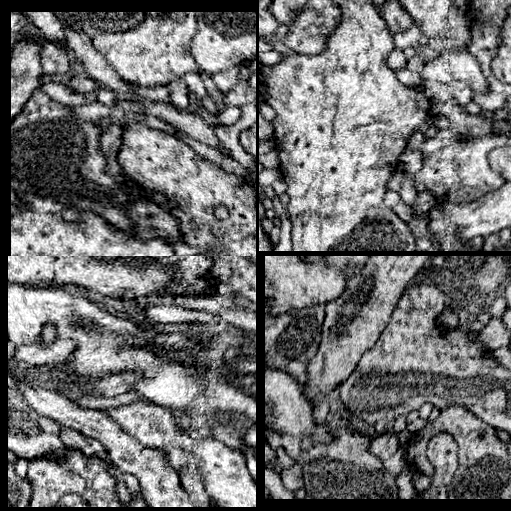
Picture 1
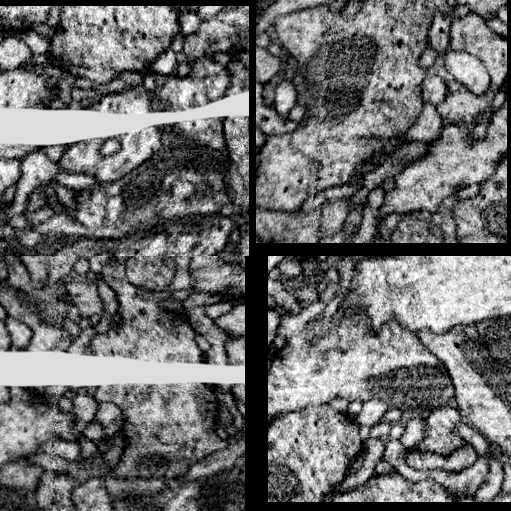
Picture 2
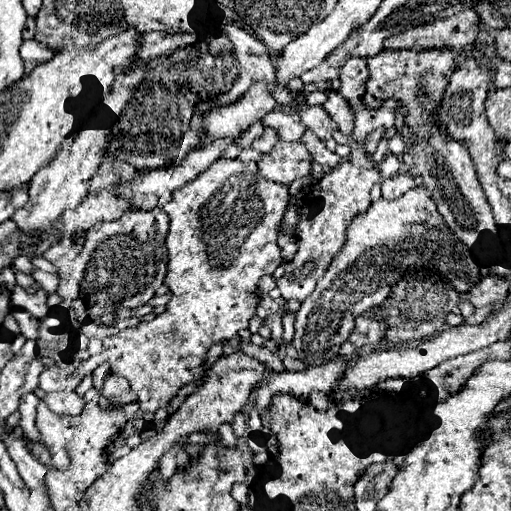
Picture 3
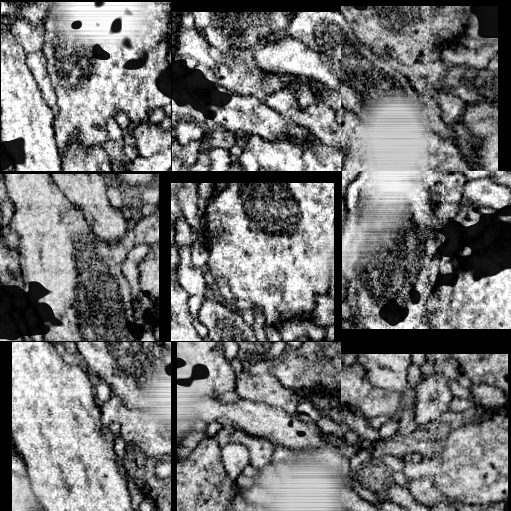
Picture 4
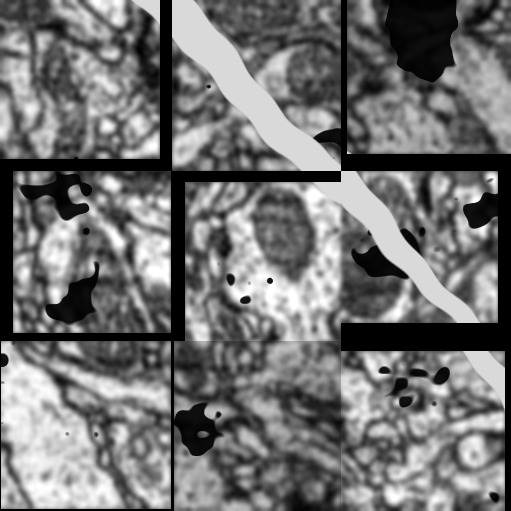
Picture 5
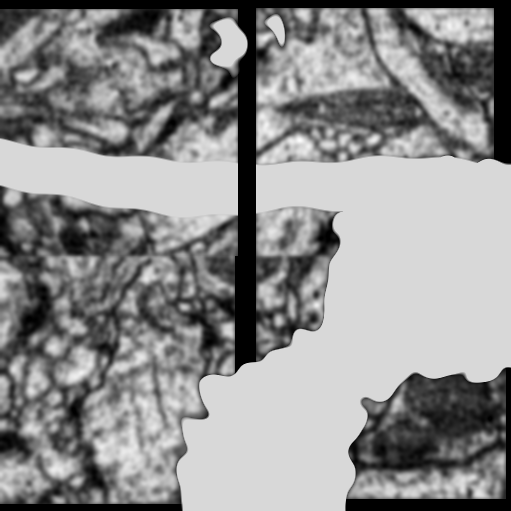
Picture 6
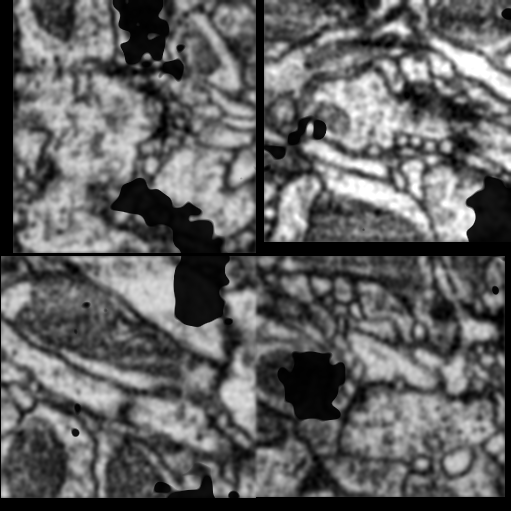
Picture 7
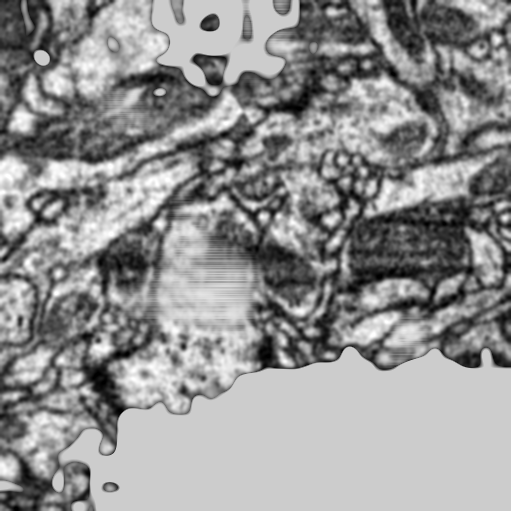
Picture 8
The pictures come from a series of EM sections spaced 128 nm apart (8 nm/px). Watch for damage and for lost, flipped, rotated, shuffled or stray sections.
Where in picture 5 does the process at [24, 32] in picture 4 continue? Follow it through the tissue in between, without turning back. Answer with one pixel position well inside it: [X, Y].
[19, 42]

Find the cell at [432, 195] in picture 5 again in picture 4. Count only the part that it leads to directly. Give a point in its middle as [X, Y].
[473, 172]

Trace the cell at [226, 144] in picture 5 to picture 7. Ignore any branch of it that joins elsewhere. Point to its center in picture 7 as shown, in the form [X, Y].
[21, 395]

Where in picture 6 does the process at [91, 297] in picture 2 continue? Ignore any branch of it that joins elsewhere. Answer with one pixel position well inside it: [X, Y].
[81, 363]

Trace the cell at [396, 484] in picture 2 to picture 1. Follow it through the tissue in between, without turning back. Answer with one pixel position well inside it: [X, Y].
[132, 55]

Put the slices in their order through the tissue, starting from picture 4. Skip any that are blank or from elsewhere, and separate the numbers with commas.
4, 5, 3, 7, 8, 1, 6, 2

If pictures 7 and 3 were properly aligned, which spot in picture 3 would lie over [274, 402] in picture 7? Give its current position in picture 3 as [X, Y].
[493, 404]

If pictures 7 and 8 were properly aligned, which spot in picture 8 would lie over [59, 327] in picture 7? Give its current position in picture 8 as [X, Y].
[205, 110]

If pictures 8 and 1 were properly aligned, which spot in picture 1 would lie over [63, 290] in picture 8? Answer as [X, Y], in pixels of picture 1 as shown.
[460, 17]

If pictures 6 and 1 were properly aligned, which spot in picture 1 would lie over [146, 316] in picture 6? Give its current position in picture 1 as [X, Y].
[359, 37]

